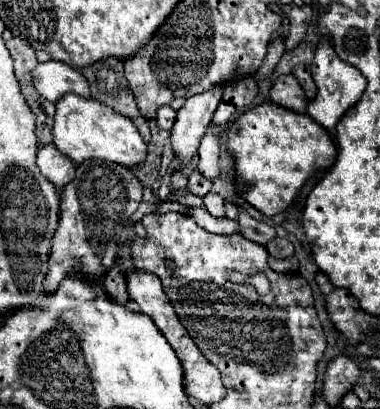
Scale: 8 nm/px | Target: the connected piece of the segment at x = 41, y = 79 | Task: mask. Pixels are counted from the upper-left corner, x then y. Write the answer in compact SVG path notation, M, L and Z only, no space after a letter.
M49 60L45 64L37 64L31 76L37 92L51 102L57 102L67 92L89 96L89 84L85 76L63 62Z

